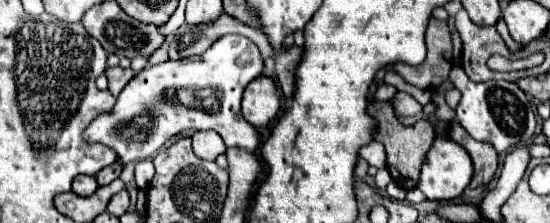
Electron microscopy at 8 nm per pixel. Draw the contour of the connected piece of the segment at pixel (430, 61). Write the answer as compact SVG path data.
M431 18L425 34L425 42L427 42L425 62L421 62L419 66L409 66L399 62L393 66L387 66L387 70L399 72L405 78L405 82L421 90L433 90L449 78L449 70L451 70L453 42L447 30L447 22Z

